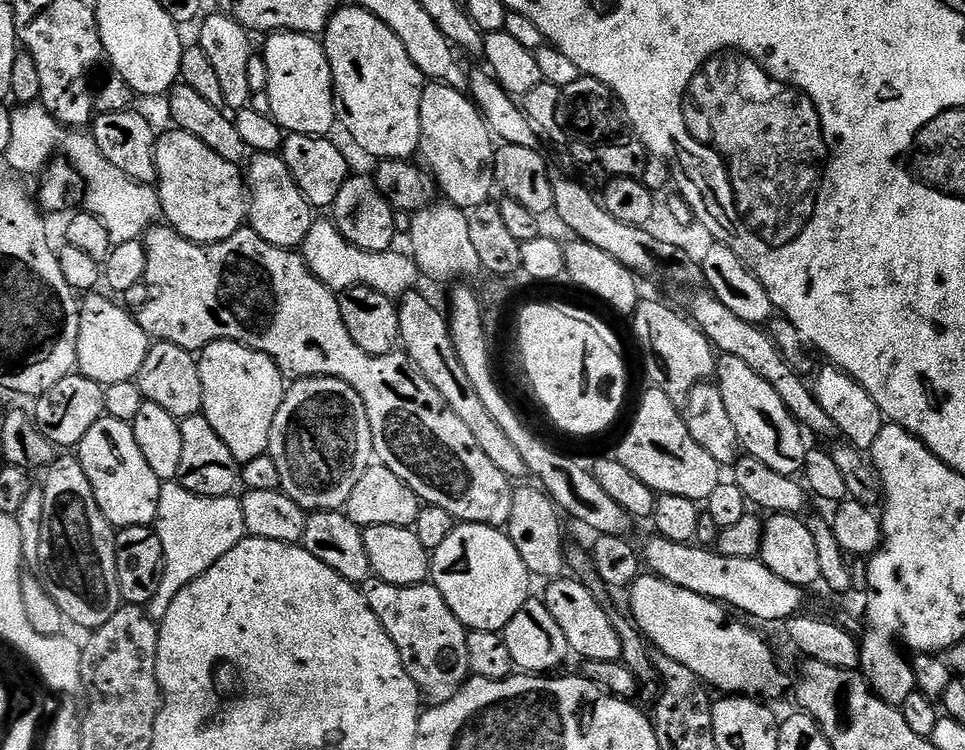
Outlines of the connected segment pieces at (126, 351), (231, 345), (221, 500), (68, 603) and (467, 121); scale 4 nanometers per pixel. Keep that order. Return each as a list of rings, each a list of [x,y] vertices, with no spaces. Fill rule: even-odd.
[[[88,294],[80,304],[80,321],[78,322],[78,354],[76,366],[79,375],[90,378],[94,382],[109,386],[114,383],[135,381],[136,375],[142,370],[142,362],[146,362],[146,354],[150,347],[150,337],[142,330],[139,319],[123,303],[115,304],[107,295]]]
[[[215,340],[214,343],[206,345],[199,353],[198,363],[204,399],[202,415],[209,420],[215,433],[229,447],[237,465],[250,462],[250,458],[265,455],[270,442],[270,430],[274,426],[274,414],[278,414],[278,406],[282,406],[286,391],[286,378],[280,373],[276,363],[266,354],[233,340]]]
[[[168,482],[160,489],[158,514],[154,525],[158,538],[162,542],[164,555],[164,573],[158,586],[158,594],[147,604],[148,615],[159,622],[164,619],[170,602],[194,578],[206,574],[222,554],[230,554],[238,542],[245,539],[242,506],[235,495],[222,497],[204,497],[191,493],[177,482]]]
[[[57,455],[56,460],[48,465],[43,476],[45,506],[42,513],[42,534],[38,553],[41,568],[38,575],[44,581],[50,598],[58,602],[65,621],[72,623],[73,620],[78,627],[88,628],[87,630],[98,629],[106,622],[110,622],[110,618],[114,618],[122,603],[116,573],[116,532],[112,523],[102,514],[94,498],[94,490],[90,490],[86,470],[82,470],[80,461],[75,455]]]
[[[429,83],[422,94],[420,107],[420,146],[419,155],[424,155],[423,163],[427,171],[434,177],[439,191],[446,195],[447,203],[457,208],[473,210],[479,204],[484,204],[493,195],[492,187],[497,187],[496,179],[496,148],[494,137],[488,130],[488,124],[481,116],[479,108],[465,93],[454,90],[445,84]]]

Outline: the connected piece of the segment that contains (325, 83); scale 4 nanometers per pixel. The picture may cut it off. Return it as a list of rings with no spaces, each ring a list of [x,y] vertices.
[[[273,32],[264,44],[264,72],[268,75],[266,89],[270,98],[270,110],[273,120],[285,133],[297,136],[314,136],[324,138],[328,131],[338,124],[338,105],[334,99],[332,71],[330,62],[324,53],[323,43],[315,36],[301,32]]]

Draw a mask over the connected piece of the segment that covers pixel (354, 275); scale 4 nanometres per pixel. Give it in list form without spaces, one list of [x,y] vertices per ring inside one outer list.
[[[313,219],[310,230],[302,245],[304,261],[318,279],[333,292],[339,294],[346,288],[377,288],[382,294],[399,298],[417,287],[416,279],[421,273],[411,255],[404,256],[397,250],[387,252],[367,252],[354,246],[337,230],[331,219]]]

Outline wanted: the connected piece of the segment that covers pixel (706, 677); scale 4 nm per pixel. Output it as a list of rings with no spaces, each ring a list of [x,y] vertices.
[[[655,574],[637,576],[630,586],[628,597],[630,616],[636,627],[644,633],[649,645],[659,655],[668,656],[674,662],[682,662],[686,670],[694,670],[694,674],[698,674],[698,678],[704,681],[709,689],[717,693],[720,691],[720,694],[739,694],[756,698],[764,694],[760,692],[770,691],[779,682],[780,668],[776,665],[776,656],[772,653],[771,646],[751,628],[751,623],[743,619],[731,620],[728,617],[729,609],[719,600],[711,600],[709,596],[694,594],[690,590],[682,590],[682,586],[674,586]]]

